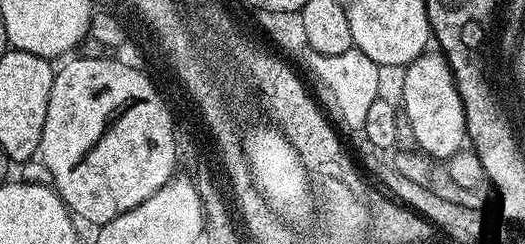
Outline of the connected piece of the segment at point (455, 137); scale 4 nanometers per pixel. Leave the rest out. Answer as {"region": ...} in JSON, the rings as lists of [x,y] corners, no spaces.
{"region":[[[427,49],[415,62],[405,67],[402,78],[402,106],[404,122],[410,125],[423,155],[449,160],[457,150],[463,149],[467,141],[466,110],[462,107],[462,97],[458,95],[458,84],[450,71],[450,63],[445,54],[437,49]]]}

